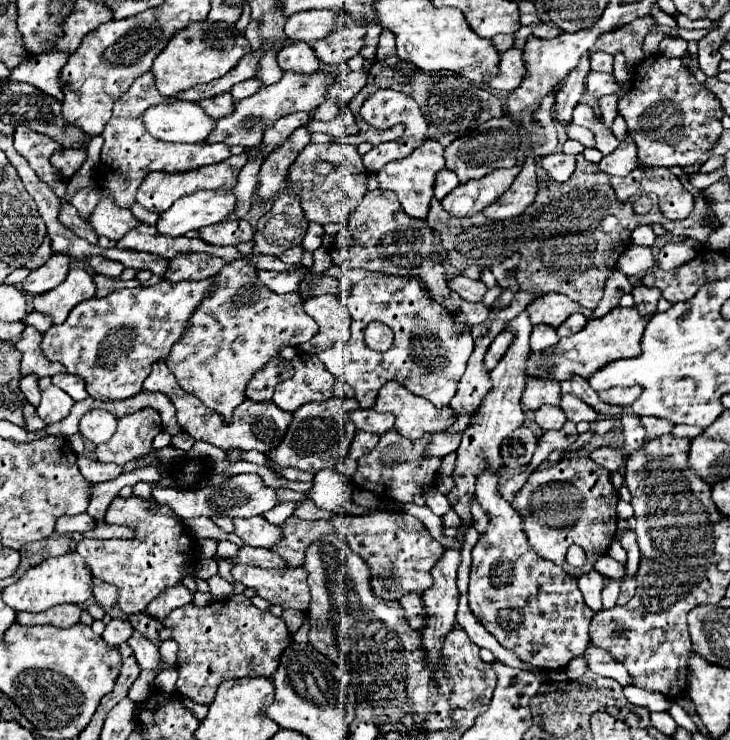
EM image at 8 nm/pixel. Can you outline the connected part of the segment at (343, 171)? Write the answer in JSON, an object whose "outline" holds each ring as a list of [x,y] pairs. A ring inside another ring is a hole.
{"outline":[[[339,142],[307,144],[305,150],[297,156],[295,164],[291,166],[287,180],[299,180],[301,208],[307,220],[317,222],[317,224],[347,222],[347,218],[355,212],[357,204],[367,192],[367,170],[363,166],[361,156],[357,154],[357,148],[349,144],[339,144]],[[319,162],[329,162],[335,166],[335,170],[327,176],[321,176],[315,170],[315,164]]]}

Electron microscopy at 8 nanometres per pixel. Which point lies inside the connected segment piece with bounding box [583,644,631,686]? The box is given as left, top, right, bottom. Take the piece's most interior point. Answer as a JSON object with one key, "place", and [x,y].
{"place":[598,660]}

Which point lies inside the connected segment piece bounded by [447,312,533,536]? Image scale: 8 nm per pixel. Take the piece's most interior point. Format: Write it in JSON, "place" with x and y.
{"place":[501,413]}

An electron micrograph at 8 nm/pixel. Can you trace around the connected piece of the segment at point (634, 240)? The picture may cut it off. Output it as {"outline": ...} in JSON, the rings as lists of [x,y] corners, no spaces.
{"outline":[[[639,226],[631,232],[631,244],[639,244],[639,246],[653,246],[655,244],[655,232],[651,230],[651,226]]]}

